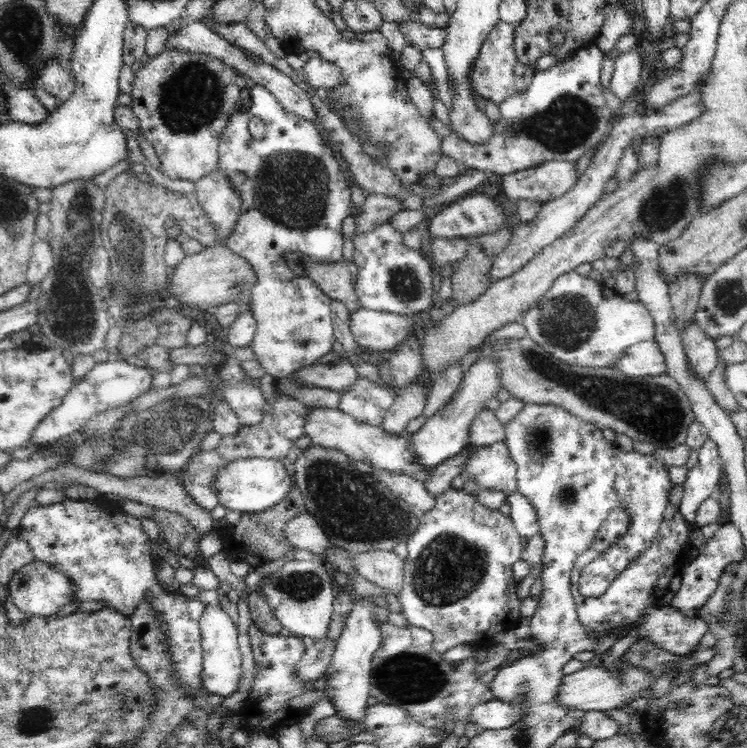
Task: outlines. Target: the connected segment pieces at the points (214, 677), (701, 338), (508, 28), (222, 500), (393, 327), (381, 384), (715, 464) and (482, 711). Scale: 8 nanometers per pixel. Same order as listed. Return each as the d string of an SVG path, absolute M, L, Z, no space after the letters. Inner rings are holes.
M219 603L206 606L204 615L201 616L200 629L204 668L201 676L204 679L204 687L209 694L218 694L226 698L238 688L242 677L242 653L237 640L237 627Z
M693 315L692 321L687 324L687 327L681 330L681 339L684 345L685 362L688 364L688 370L691 372L691 376L706 382L707 378L714 372L718 359L718 349L714 344L714 340L709 340L708 336L705 336L704 332L701 332L700 328L697 328L695 322L693 322Z
M502 21L496 22L494 26L490 30L489 36L486 37L485 42L482 43L475 63L469 70L468 78L470 86L478 95L485 99L490 99L499 105L515 89L514 80L516 80L516 73L514 73L514 68L518 60L514 48L515 27Z
M238 458L220 468L214 480L214 487L218 491L218 504L225 509L241 513L259 513L284 499L294 482L295 477L288 471L285 460Z
M358 308L349 314L349 332L364 350L391 352L414 332L414 320L407 315Z
M388 362L375 368L379 381L354 379L349 387L341 391L339 409L358 422L380 426L385 414L393 406L397 388Z
M708 440L698 449L699 461L688 470L683 486L683 497L679 509L689 523L695 522L699 504L705 498L717 493L720 474L722 474L721 456L713 440Z
M493 698L484 704L474 706L470 712L469 721L484 728L484 731L500 731L504 727L512 726L520 713L517 706Z

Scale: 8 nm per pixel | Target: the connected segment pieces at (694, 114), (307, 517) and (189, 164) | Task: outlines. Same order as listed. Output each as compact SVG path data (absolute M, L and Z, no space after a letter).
M692 93L690 96L680 97L671 105L662 110L662 114L645 114L638 116L626 116L612 124L610 133L604 138L598 147L598 152L592 162L588 164L586 172L580 176L577 184L560 198L542 203L538 215L528 223L517 223L508 246L504 252L496 258L490 270L488 283L492 284L501 278L511 276L522 266L525 266L536 254L548 243L554 242L557 238L569 232L576 221L584 216L584 213L603 197L606 183L612 178L618 169L619 160L622 159L627 147L634 145L637 139L644 137L654 139L659 130L676 130L682 128L704 114L705 108L701 103L700 94Z
M308 512L298 513L286 524L284 528L286 539L294 545L294 548L300 550L309 550L309 552L320 555L331 546L328 537L317 520Z
M164 49L160 54L154 55L151 58L143 61L142 68L135 72L135 79L133 83L133 89L131 90L132 102L131 107L135 113L135 116L139 119L139 131L144 134L144 137L152 143L156 155L160 159L162 164L162 172L168 179L175 180L188 180L193 183L198 183L204 176L212 174L212 172L218 169L217 163L219 162L219 142L220 134L223 134L228 122L231 121L232 114L240 107L240 88L236 85L236 76L238 76L238 70L234 67L224 63L220 59L210 57L202 53L184 53L184 51L176 51L176 49Z

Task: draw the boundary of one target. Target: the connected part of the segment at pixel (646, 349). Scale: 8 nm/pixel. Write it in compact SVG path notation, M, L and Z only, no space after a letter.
M651 340L633 344L612 367L631 377L645 377L666 373L668 363L657 341Z

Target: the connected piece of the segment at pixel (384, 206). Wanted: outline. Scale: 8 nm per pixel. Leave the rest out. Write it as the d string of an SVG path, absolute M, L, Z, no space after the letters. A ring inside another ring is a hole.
M366 195L364 210L355 218L355 234L374 230L386 224L398 212L404 210L398 199L383 195Z

